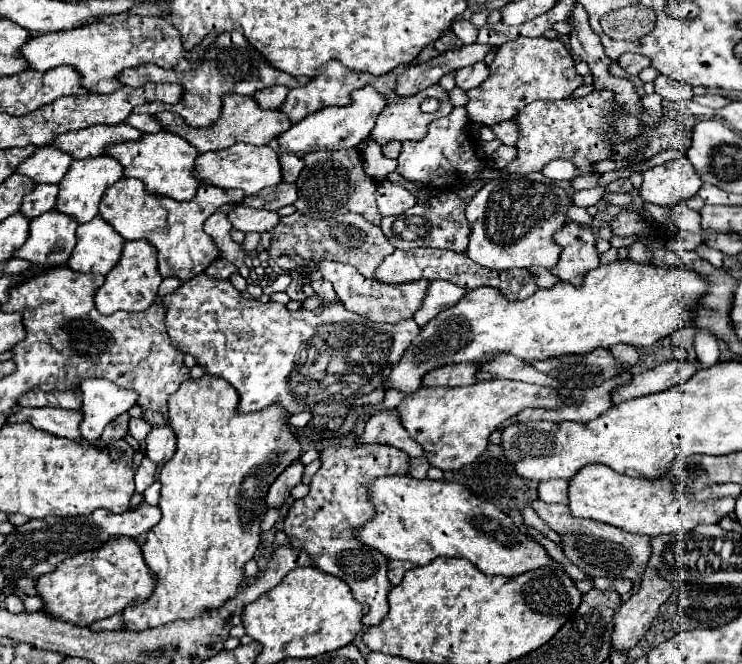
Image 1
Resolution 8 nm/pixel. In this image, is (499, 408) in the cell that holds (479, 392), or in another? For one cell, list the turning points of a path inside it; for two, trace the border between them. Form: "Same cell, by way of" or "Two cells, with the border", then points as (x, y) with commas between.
Same cell, by way of (490, 401)

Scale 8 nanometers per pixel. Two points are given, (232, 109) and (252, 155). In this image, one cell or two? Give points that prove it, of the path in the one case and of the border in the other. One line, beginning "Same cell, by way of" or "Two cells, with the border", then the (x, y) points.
Two cells, with the border (200, 154), (221, 151), (221, 149), (232, 147), (235, 143), (258, 146), (268, 145)

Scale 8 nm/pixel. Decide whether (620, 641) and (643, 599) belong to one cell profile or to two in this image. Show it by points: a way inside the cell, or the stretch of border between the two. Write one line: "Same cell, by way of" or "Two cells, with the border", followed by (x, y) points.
Same cell, by way of (636, 620)

